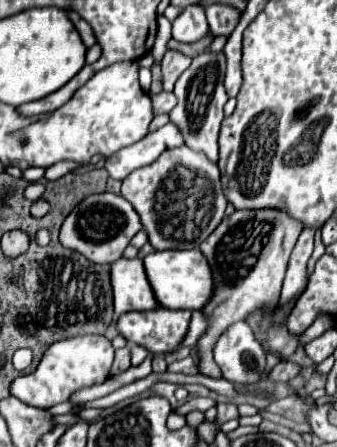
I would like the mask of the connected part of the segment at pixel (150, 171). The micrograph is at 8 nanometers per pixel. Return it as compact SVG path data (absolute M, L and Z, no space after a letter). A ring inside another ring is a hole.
M187 146L165 150L153 164L133 170L123 180L121 196L129 200L139 214L155 250L199 248L223 220L227 206L217 164Z

